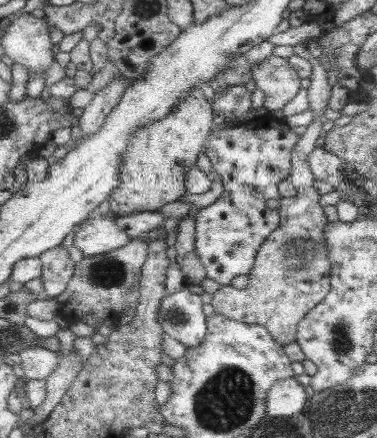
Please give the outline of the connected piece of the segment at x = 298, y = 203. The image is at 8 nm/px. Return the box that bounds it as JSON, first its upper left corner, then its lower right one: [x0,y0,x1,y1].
[212,40,334,346]

